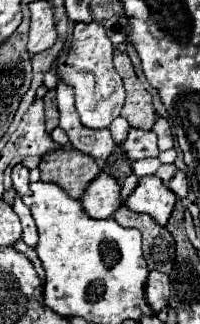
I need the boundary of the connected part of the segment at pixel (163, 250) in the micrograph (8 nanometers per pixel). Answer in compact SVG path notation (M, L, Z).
M121 205L115 213L113 219L121 227L135 227L143 235L143 257L149 265L149 269L161 271L161 273L171 273L173 261L175 261L175 241L167 227L161 227L159 223L153 223L149 215L133 213L125 205Z

